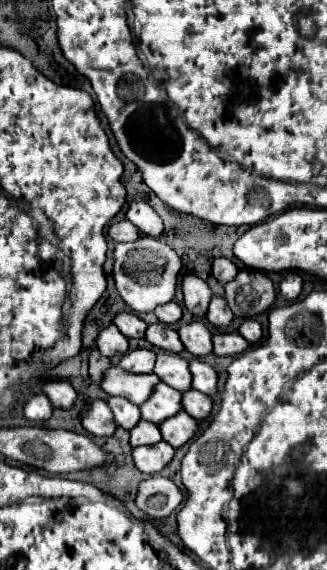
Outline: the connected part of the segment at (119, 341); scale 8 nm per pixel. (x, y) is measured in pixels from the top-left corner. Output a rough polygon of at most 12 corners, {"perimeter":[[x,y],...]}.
{"perimeter":[[116,325],[104,327],[96,345],[106,357],[128,353]]}

